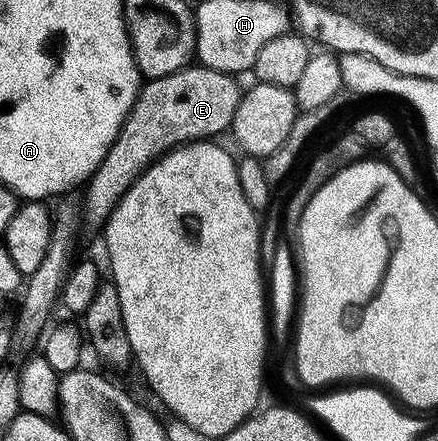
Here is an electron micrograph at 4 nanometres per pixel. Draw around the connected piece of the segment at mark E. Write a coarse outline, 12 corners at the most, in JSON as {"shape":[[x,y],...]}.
{"shape":[[187,65],[143,82],[85,186],[86,227],[185,143],[233,128],[228,72]]}

